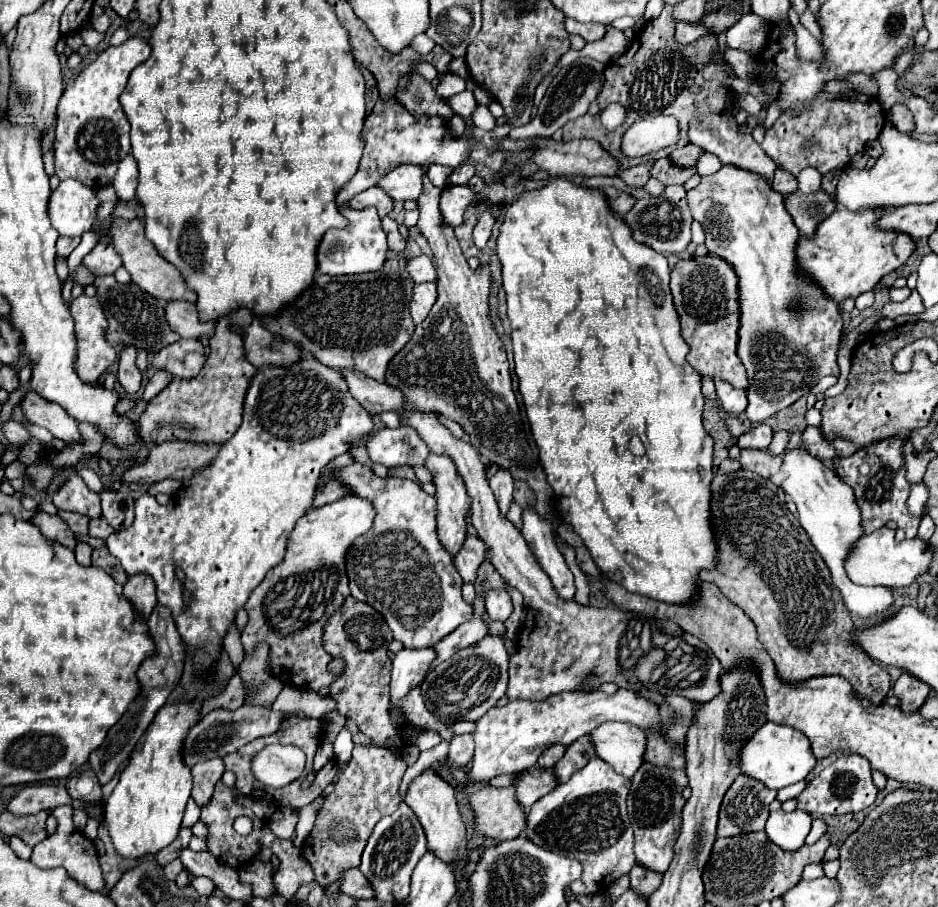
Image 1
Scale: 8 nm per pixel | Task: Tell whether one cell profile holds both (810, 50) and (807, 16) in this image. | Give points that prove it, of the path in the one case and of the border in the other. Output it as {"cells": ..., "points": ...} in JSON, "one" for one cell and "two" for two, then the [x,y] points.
{"cells":"two","points":[[800,16],[800,23],[803,24],[803,26],[806,29],[808,29],[813,34],[813,36],[817,38],[818,42],[821,42]]}

